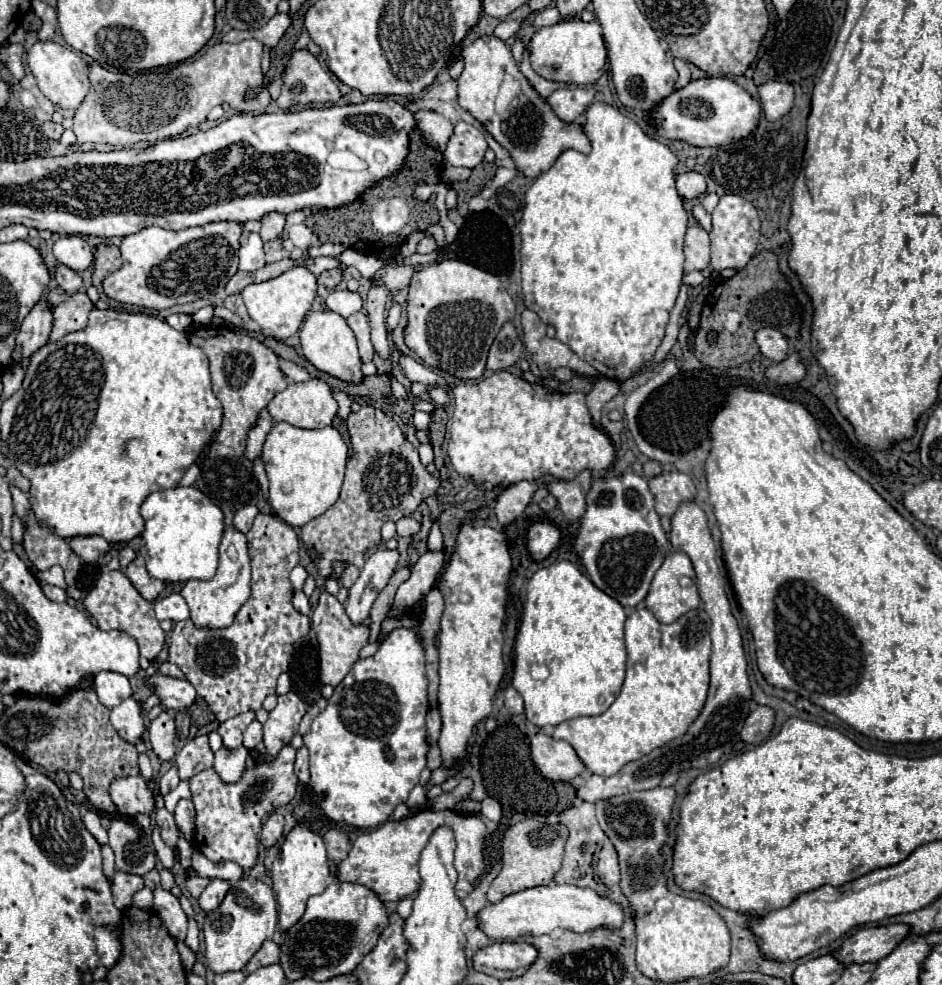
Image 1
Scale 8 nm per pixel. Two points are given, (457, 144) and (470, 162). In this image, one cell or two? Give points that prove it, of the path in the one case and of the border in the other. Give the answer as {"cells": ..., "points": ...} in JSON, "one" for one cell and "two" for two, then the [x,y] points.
{"cells":"one","points":[[456,159]]}

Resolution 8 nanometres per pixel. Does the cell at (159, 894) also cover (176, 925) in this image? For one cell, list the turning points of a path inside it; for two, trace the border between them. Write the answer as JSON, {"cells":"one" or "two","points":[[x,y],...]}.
{"cells":"one","points":[[173,913]]}

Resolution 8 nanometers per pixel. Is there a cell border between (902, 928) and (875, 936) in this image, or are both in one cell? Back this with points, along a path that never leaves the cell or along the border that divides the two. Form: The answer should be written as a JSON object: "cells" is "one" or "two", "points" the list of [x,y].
{"cells":"one","points":[[889,935]]}

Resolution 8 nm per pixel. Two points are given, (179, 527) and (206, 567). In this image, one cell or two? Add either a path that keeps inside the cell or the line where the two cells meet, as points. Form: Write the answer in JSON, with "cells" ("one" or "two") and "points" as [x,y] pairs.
{"cells":"one","points":[[197,533]]}

